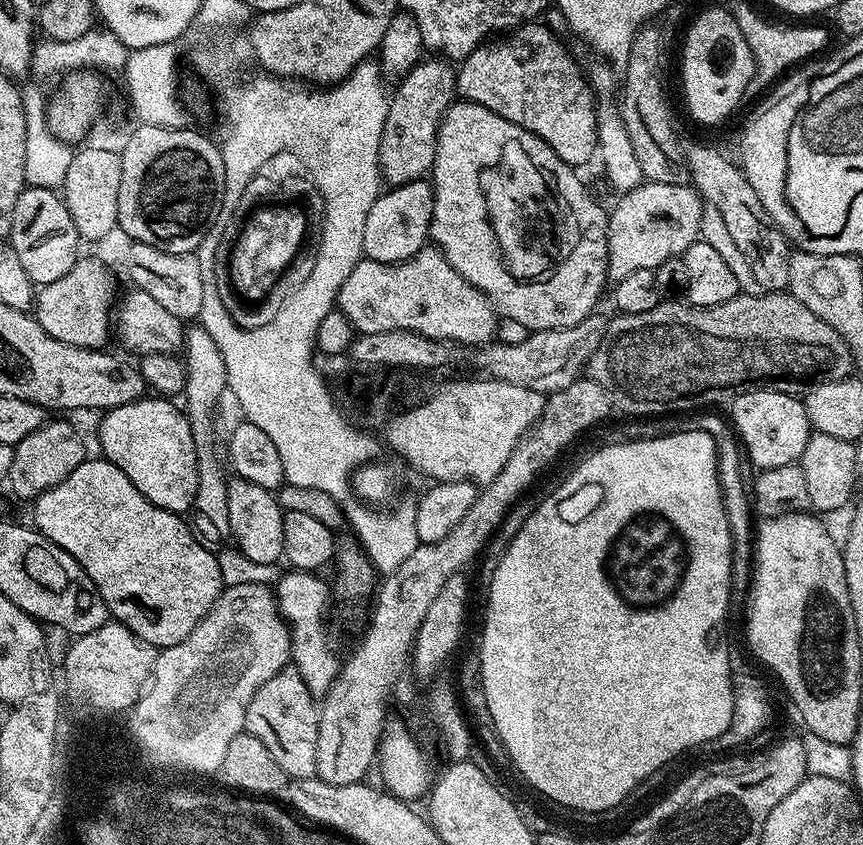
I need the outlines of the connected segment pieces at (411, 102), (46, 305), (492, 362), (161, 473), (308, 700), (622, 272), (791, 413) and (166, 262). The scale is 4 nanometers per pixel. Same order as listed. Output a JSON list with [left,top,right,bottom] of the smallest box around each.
[[380,58,456,186],[34,259,116,349],[468,314,608,394],[100,398,202,514],[245,666,320,780],[608,182,704,282],[731,388,810,469],[127,242,202,322]]

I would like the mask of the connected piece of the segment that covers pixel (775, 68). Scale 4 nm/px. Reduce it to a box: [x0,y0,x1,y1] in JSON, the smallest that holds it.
[730,4,828,97]

